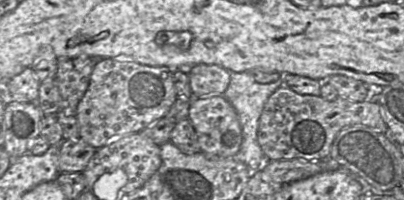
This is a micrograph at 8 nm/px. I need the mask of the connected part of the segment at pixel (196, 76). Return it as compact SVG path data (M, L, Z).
M199 64L189 69L193 98L223 95L230 84L231 74L215 64Z

